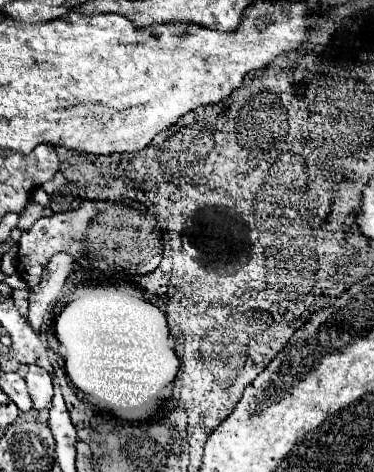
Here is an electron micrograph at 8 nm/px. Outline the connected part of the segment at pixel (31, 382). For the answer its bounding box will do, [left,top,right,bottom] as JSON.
[27,364,53,410]

